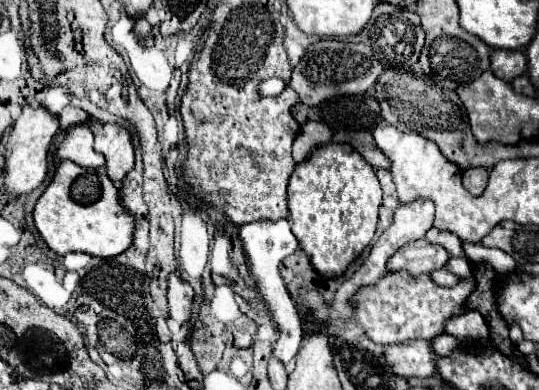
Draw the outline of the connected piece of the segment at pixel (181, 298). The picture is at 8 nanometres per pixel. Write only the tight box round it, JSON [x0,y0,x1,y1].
[167,274,193,324]

